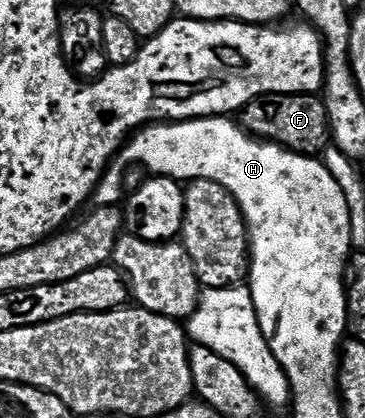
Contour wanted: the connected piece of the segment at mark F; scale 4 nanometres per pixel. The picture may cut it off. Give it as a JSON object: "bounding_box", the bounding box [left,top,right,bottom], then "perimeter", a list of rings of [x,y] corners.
{"bounding_box":[238,95,330,156],"perimeter":[[[260,95],[251,99],[244,110],[239,112],[238,122],[249,135],[270,143],[277,143],[288,151],[297,151],[299,155],[319,156],[324,148],[329,146],[330,132],[328,129],[328,114],[324,108],[323,98],[314,95]]]}

